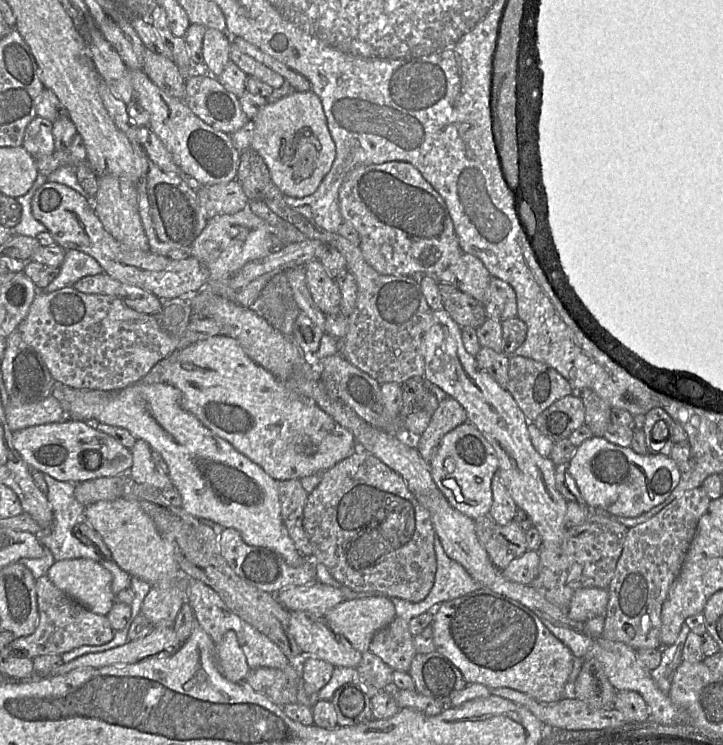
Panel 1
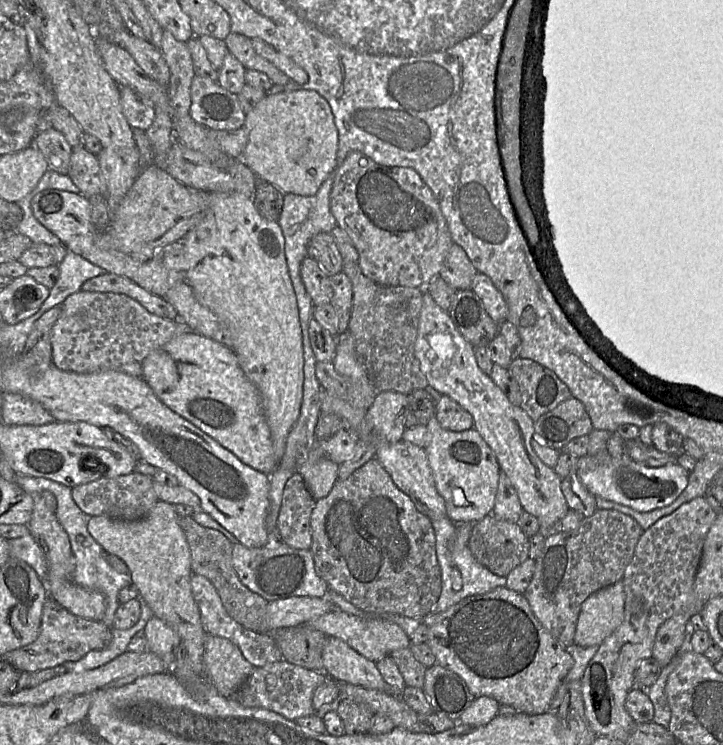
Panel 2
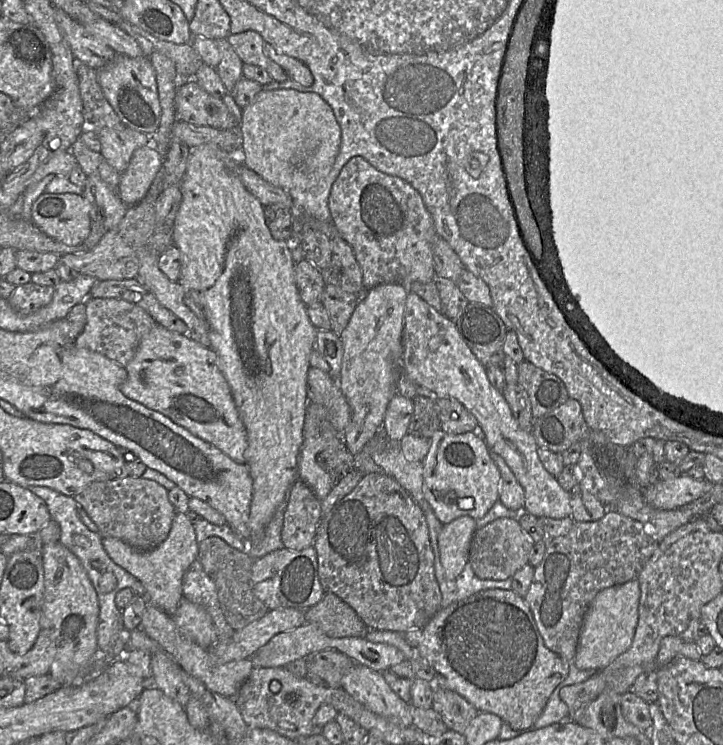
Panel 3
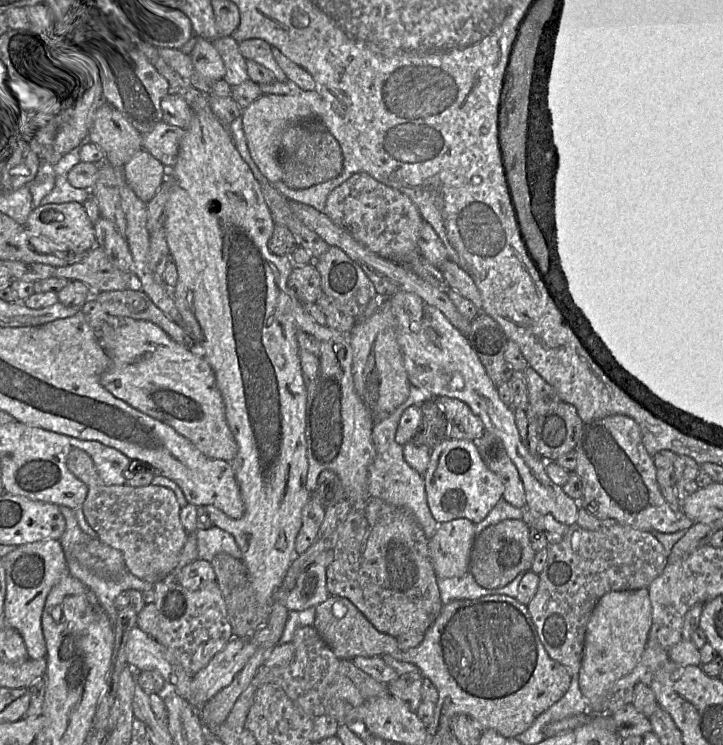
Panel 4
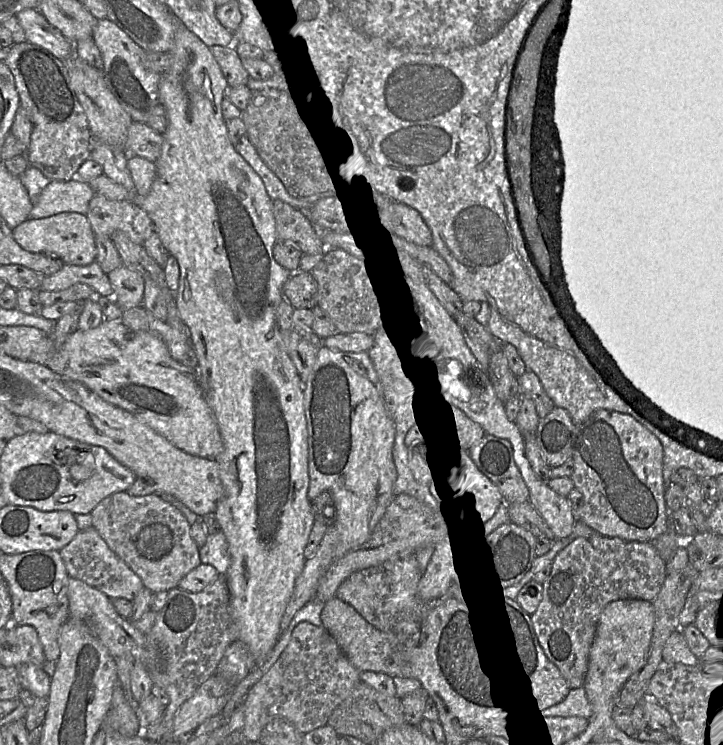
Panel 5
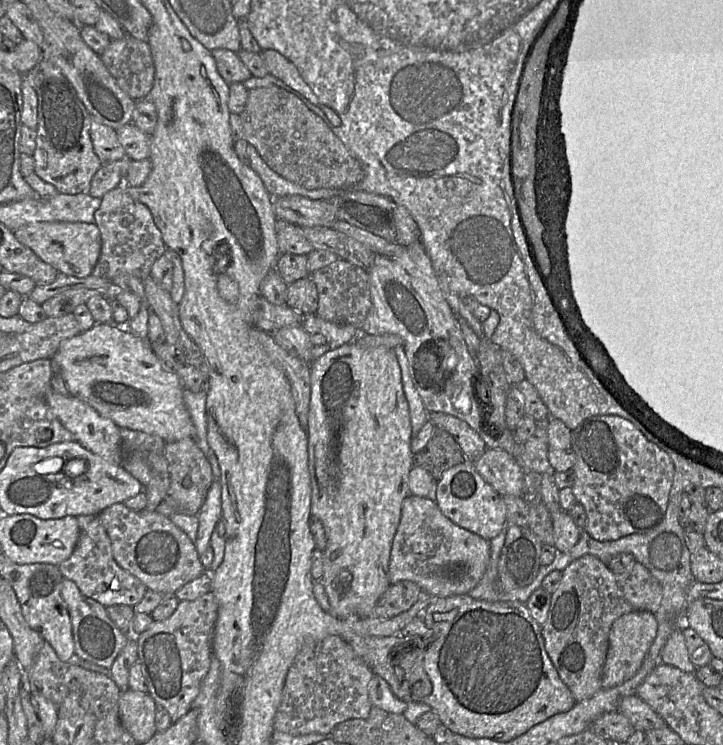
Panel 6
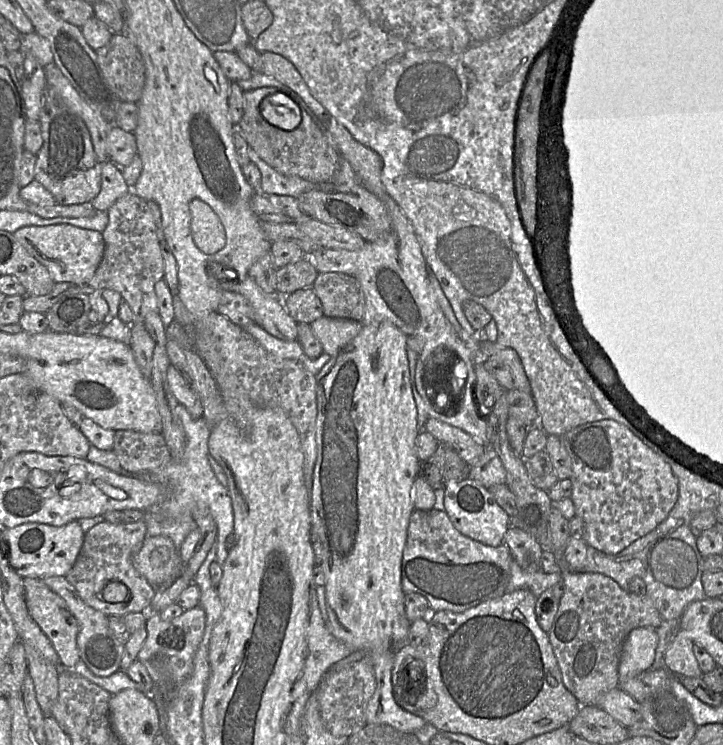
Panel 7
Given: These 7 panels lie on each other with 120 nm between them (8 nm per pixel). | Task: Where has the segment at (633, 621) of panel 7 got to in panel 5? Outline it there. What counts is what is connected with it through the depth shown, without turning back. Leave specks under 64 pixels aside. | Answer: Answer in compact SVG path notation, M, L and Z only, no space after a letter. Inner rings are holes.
M578 537L555 556L551 565L551 573L543 583L543 599L531 618L547 659L559 669L570 689L580 688L584 684L590 649L604 608L611 602L625 599L653 602L667 576L666 563L651 542L626 541L617 551L600 552L589 539Z

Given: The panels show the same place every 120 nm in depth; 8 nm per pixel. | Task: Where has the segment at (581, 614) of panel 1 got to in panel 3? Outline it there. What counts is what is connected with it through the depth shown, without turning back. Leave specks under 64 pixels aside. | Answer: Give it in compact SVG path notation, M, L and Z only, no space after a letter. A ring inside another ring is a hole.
M634 579L595 596L583 619L574 658L577 668L599 672L630 648L638 624L640 593L638 580Z

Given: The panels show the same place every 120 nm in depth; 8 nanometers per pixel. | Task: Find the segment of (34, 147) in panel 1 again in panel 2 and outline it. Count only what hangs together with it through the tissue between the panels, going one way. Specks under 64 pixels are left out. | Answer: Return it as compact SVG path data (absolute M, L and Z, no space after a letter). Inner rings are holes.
M54 128L36 133L30 146L43 154L48 170L68 175L72 147L62 133Z

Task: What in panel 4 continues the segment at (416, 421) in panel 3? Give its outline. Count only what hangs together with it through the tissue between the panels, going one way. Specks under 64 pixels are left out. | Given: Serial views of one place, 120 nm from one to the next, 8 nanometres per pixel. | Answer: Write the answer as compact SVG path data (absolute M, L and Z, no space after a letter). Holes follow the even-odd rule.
M435 400L426 401L420 405L421 422L412 438L417 446L425 446L432 450L448 439L448 420L443 409Z

